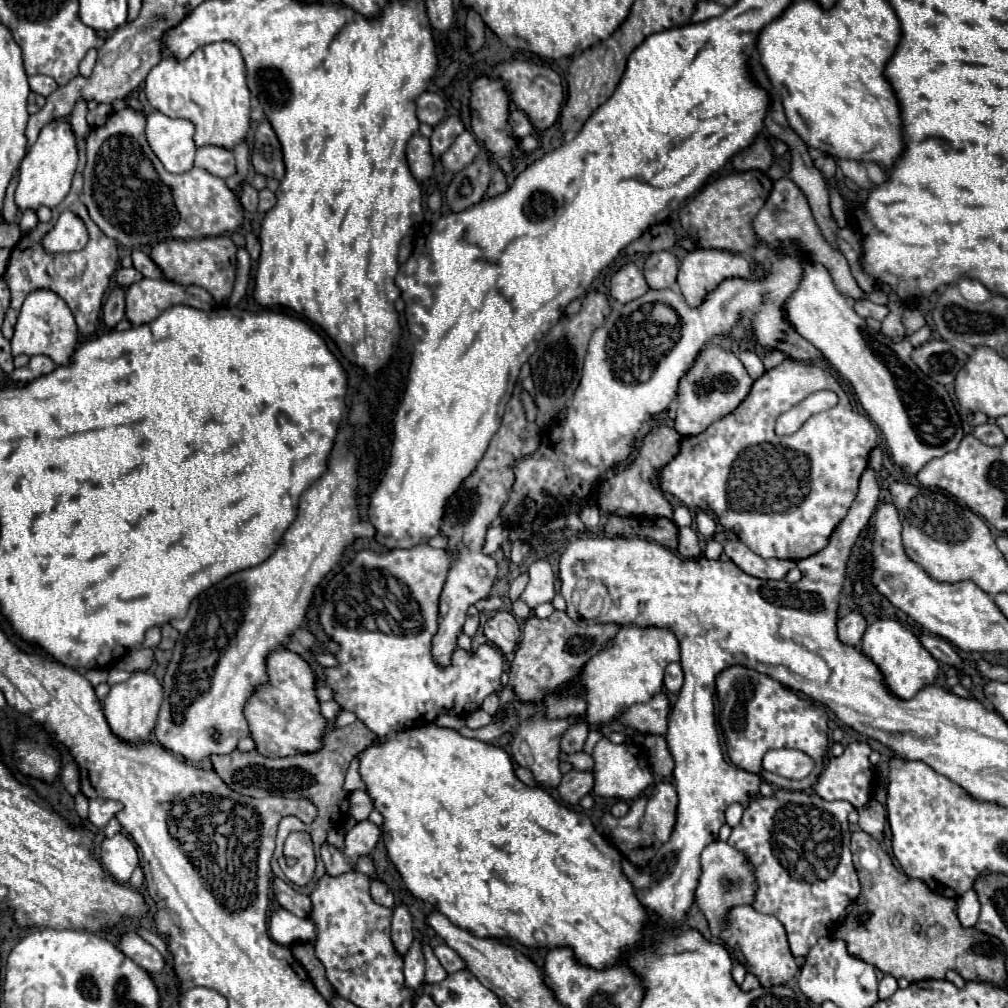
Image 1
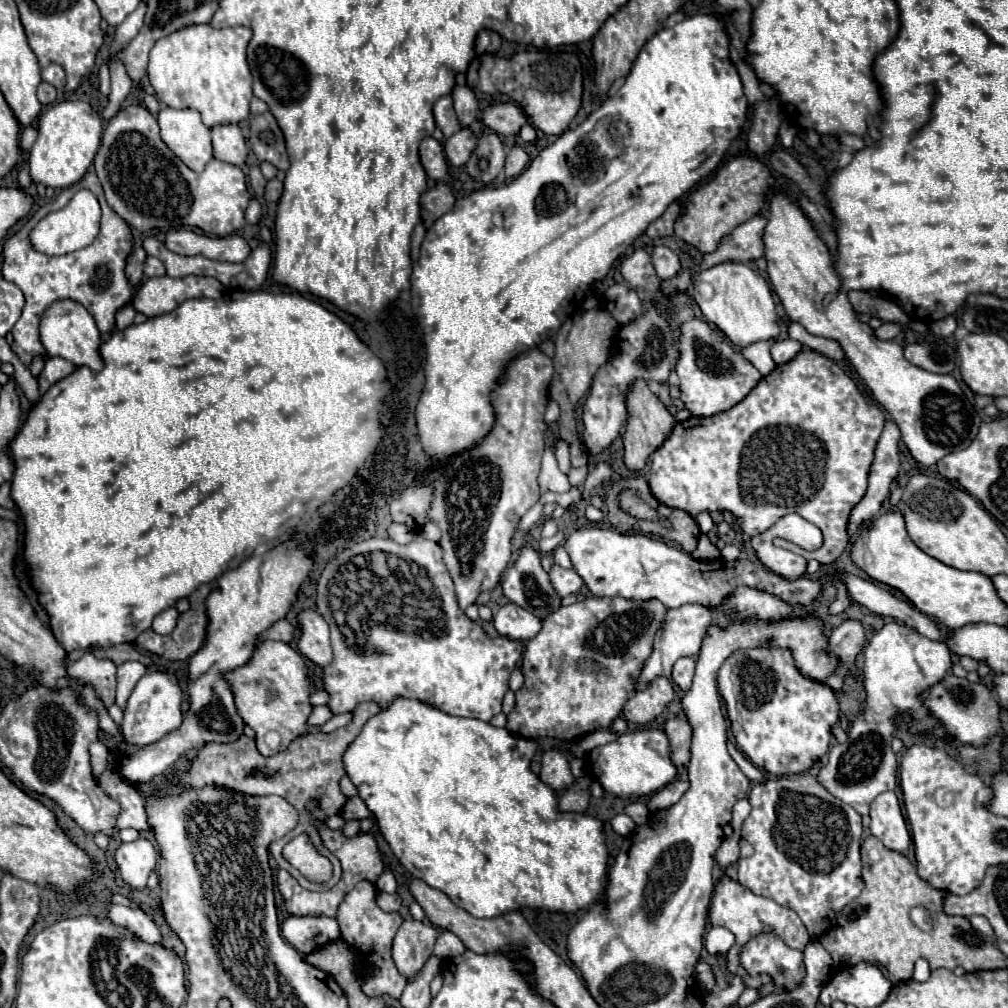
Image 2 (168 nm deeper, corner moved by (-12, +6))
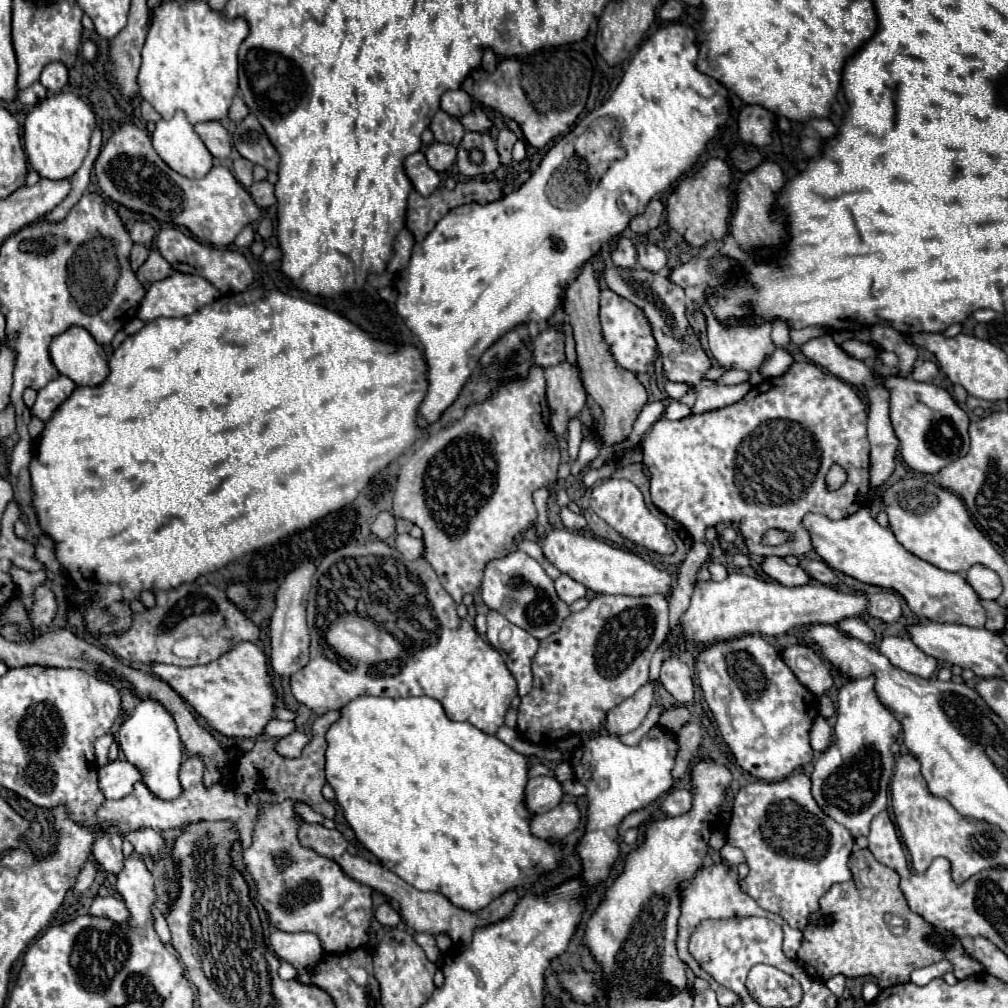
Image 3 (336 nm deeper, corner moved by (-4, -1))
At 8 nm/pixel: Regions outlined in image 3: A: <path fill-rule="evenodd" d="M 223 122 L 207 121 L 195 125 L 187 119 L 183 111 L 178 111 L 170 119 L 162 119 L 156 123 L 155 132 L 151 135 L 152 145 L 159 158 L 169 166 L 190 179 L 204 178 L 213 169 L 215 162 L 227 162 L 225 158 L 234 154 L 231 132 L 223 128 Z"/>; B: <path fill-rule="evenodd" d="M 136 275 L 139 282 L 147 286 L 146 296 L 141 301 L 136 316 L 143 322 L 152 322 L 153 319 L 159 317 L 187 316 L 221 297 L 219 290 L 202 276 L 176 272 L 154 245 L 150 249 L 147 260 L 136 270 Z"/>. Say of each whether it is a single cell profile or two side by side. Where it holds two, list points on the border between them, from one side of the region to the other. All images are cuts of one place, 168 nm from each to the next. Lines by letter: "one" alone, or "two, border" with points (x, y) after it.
A: two, border (193, 125), (194, 131), (215, 161)
B: two, border (175, 272), (162, 279), (152, 281), (147, 286)

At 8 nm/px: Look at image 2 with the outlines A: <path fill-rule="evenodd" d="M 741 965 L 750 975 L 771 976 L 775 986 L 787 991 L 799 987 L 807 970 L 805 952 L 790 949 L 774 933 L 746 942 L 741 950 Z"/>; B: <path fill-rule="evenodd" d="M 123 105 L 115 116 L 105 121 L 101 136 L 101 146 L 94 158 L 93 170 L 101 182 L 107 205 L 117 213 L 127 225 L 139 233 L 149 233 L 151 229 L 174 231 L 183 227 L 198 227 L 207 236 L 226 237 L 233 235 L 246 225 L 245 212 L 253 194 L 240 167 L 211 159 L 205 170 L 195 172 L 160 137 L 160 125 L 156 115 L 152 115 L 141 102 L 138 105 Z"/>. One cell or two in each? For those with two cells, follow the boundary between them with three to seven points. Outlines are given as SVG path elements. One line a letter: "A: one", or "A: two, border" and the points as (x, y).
A: one
B: one

